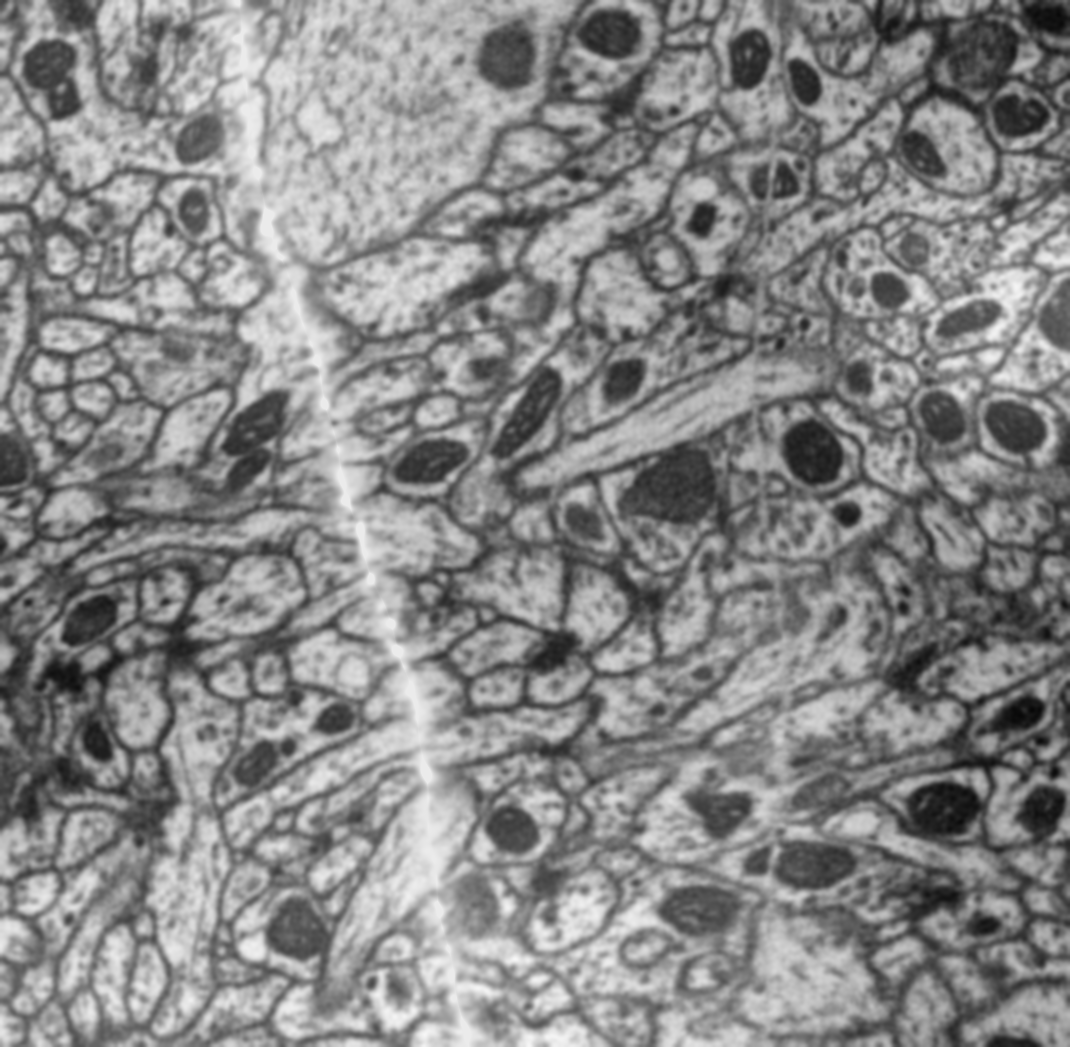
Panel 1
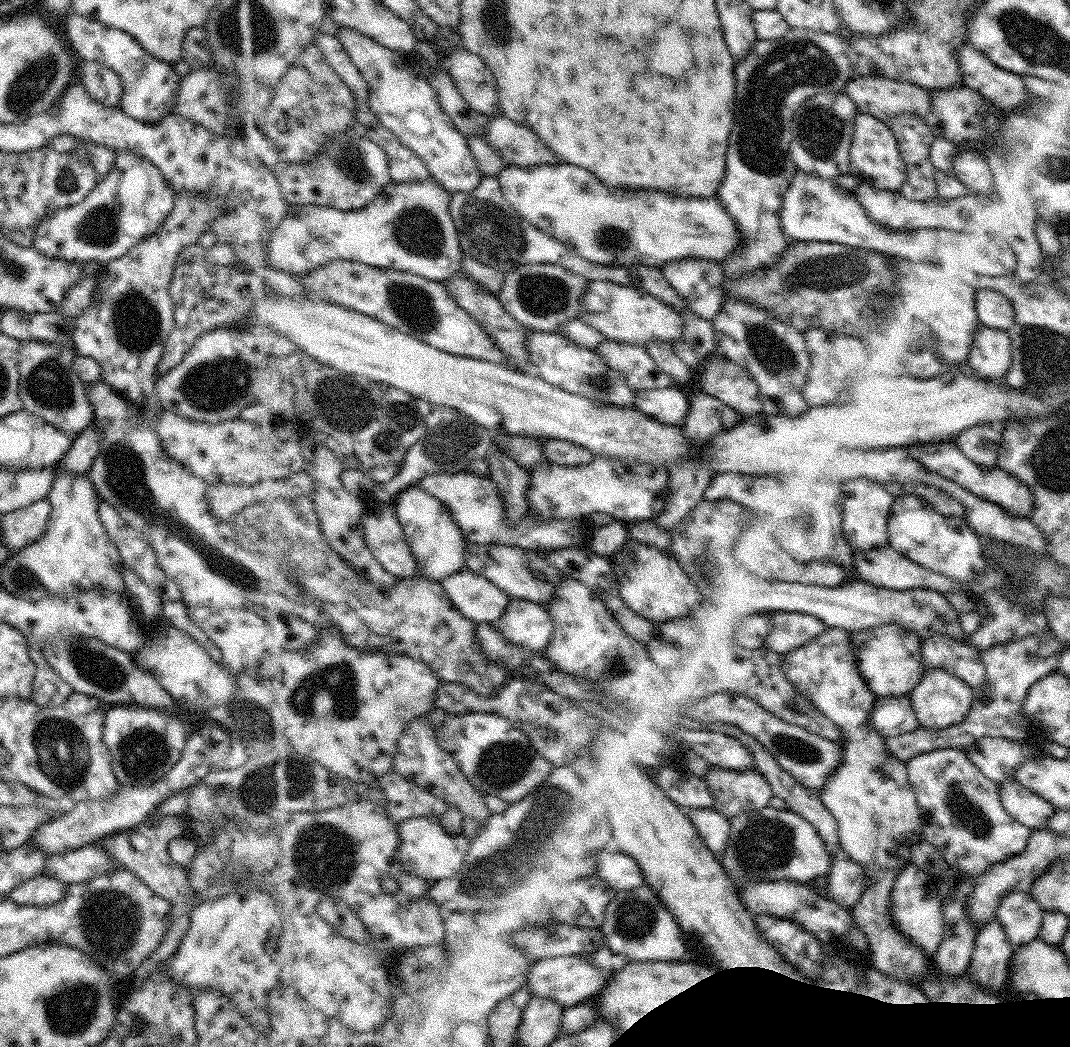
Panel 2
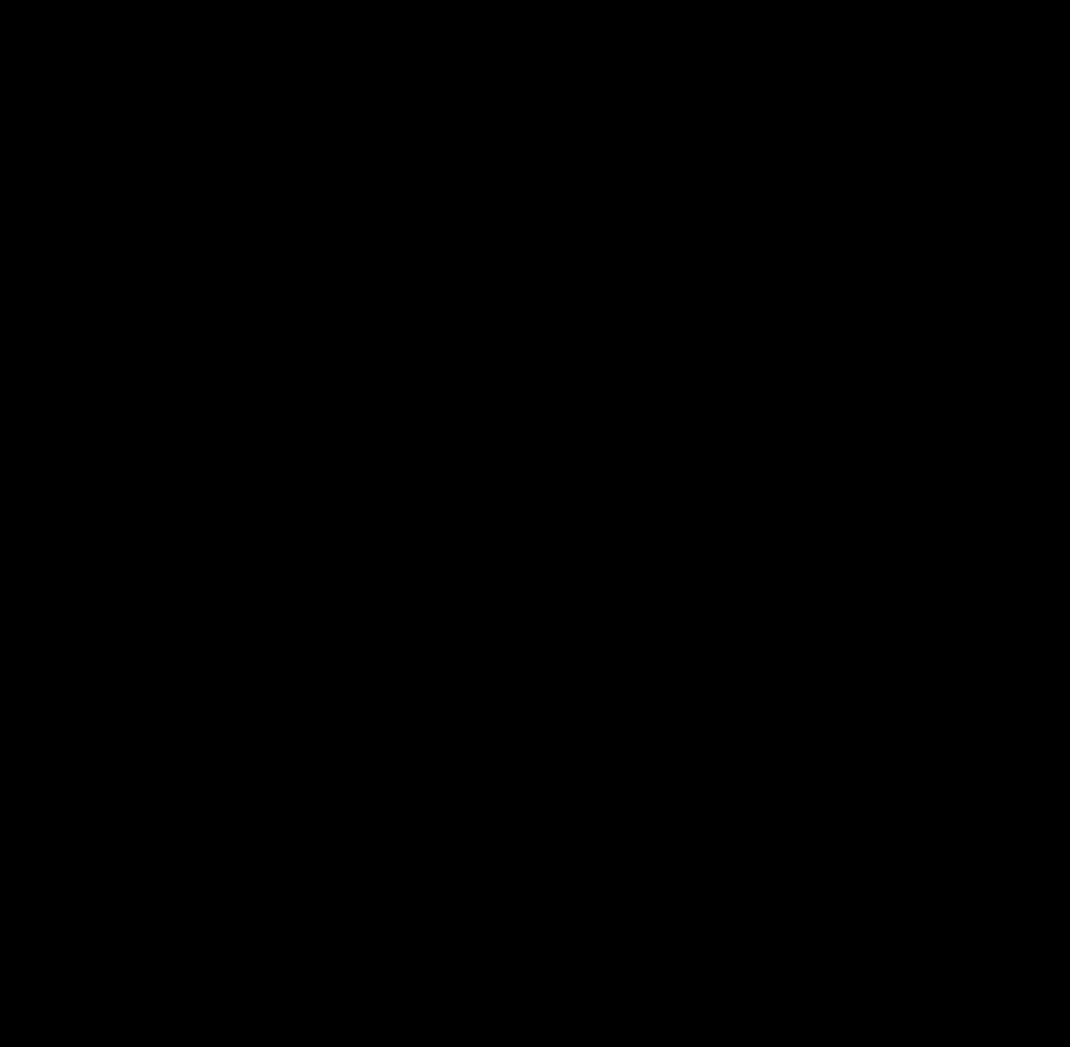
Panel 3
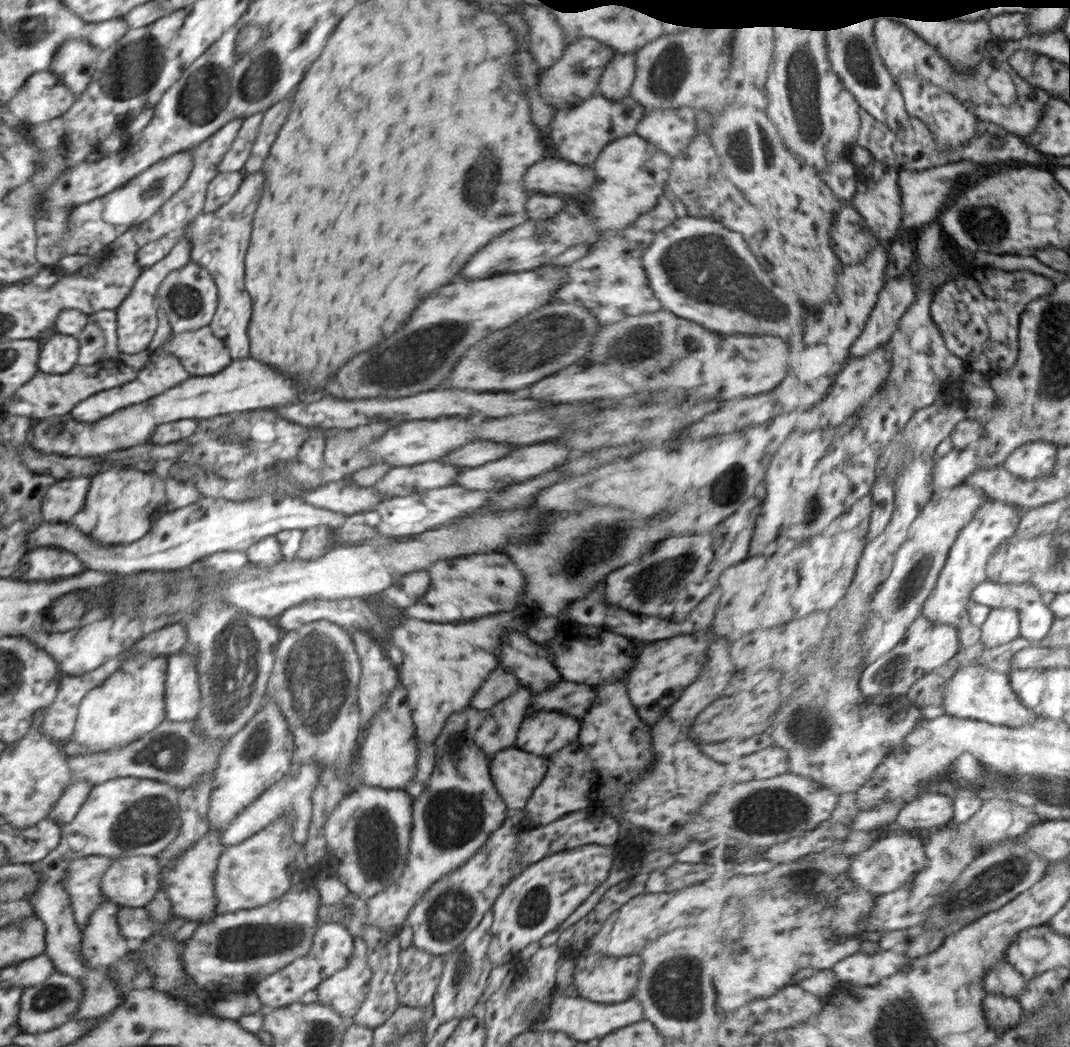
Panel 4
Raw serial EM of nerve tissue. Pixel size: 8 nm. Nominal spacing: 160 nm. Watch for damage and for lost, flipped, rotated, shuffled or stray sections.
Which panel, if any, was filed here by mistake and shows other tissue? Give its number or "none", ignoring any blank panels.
none

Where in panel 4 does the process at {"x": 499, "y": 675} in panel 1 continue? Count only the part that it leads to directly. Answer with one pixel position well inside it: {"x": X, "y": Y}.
{"x": 512, "y": 775}

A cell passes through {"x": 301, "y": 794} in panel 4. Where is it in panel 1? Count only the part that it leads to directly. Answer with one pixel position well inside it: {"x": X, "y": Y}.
{"x": 229, "y": 680}

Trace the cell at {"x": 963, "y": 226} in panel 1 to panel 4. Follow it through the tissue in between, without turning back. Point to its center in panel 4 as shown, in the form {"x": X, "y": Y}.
{"x": 977, "y": 321}

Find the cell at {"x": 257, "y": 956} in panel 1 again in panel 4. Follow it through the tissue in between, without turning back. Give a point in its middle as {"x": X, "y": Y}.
{"x": 306, "y": 1035}

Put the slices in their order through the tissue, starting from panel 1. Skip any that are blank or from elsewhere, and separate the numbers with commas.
1, 2, 4

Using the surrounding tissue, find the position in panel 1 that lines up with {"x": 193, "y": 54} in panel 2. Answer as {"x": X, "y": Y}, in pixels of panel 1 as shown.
{"x": 814, "y": 147}

